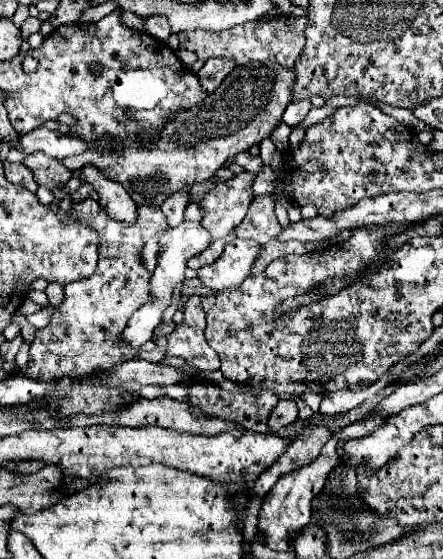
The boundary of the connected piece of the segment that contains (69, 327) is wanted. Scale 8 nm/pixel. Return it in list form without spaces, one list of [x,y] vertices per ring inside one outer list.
[[[85,199],[85,201],[73,201],[71,205],[71,219],[81,221],[83,225],[91,227],[97,231],[99,235],[99,263],[97,269],[91,277],[87,279],[79,279],[69,283],[67,287],[63,287],[65,299],[55,307],[51,323],[43,329],[37,329],[37,335],[31,343],[31,357],[29,357],[29,365],[25,371],[19,371],[19,375],[29,377],[29,379],[37,379],[37,381],[55,381],[59,377],[71,377],[71,379],[87,379],[87,377],[95,377],[103,371],[113,371],[115,367],[119,367],[121,363],[125,363],[127,359],[135,359],[137,357],[137,349],[133,349],[131,345],[125,343],[123,339],[123,329],[127,327],[129,317],[143,307],[145,303],[151,303],[151,273],[145,269],[143,259],[141,259],[141,251],[147,239],[151,239],[157,233],[163,233],[169,229],[165,215],[161,213],[159,207],[139,207],[139,219],[133,227],[127,227],[123,223],[115,223],[113,219],[107,219],[107,215],[103,215],[103,209],[97,207],[97,201],[93,199]]]

